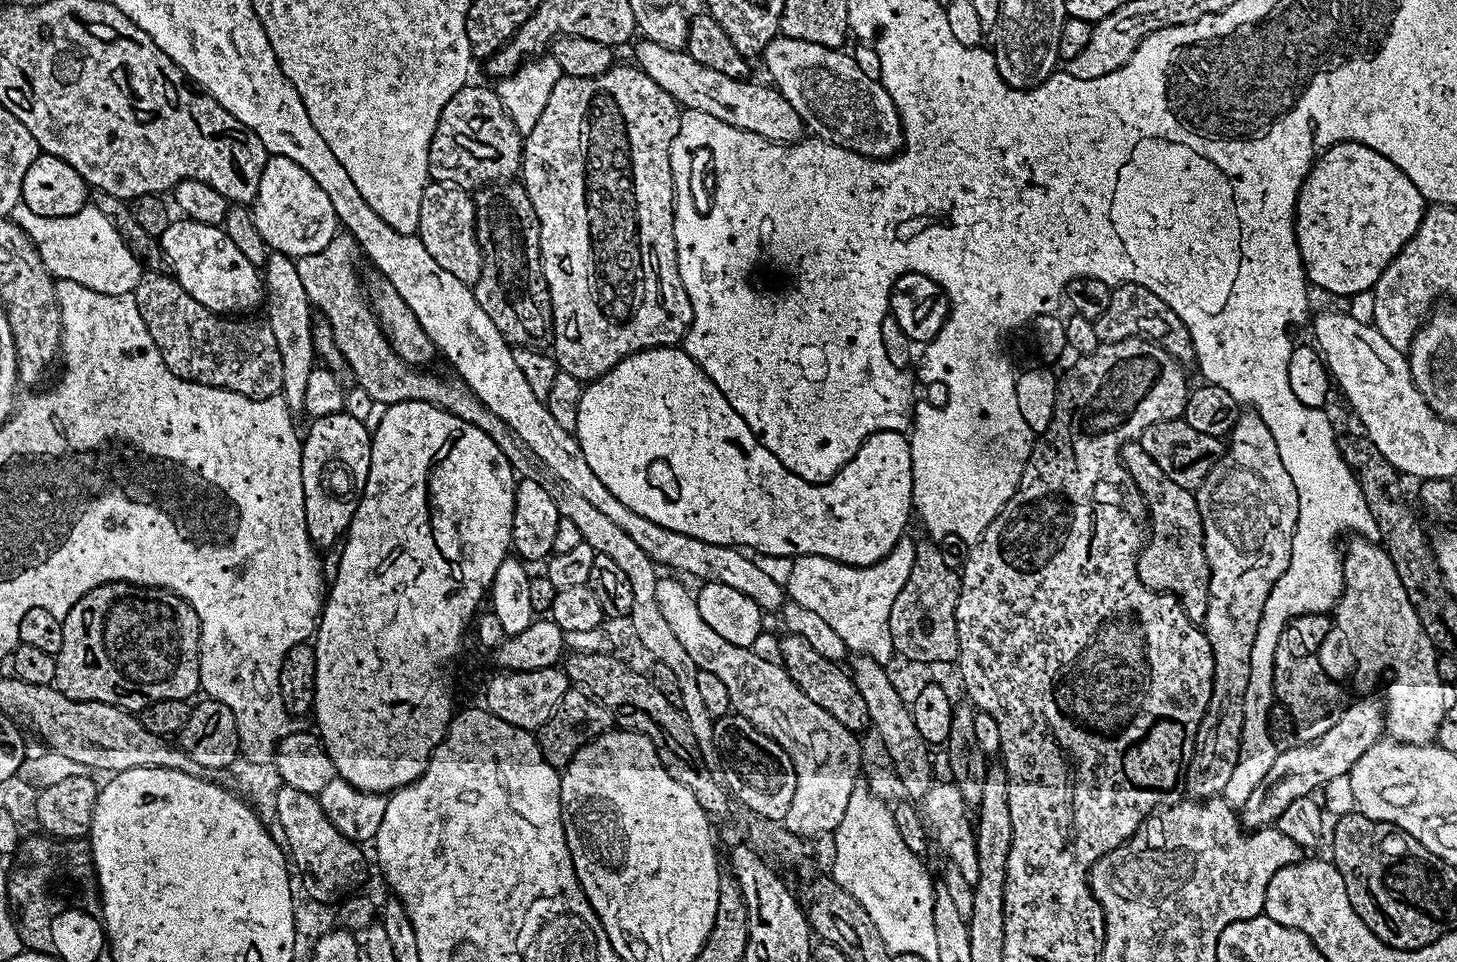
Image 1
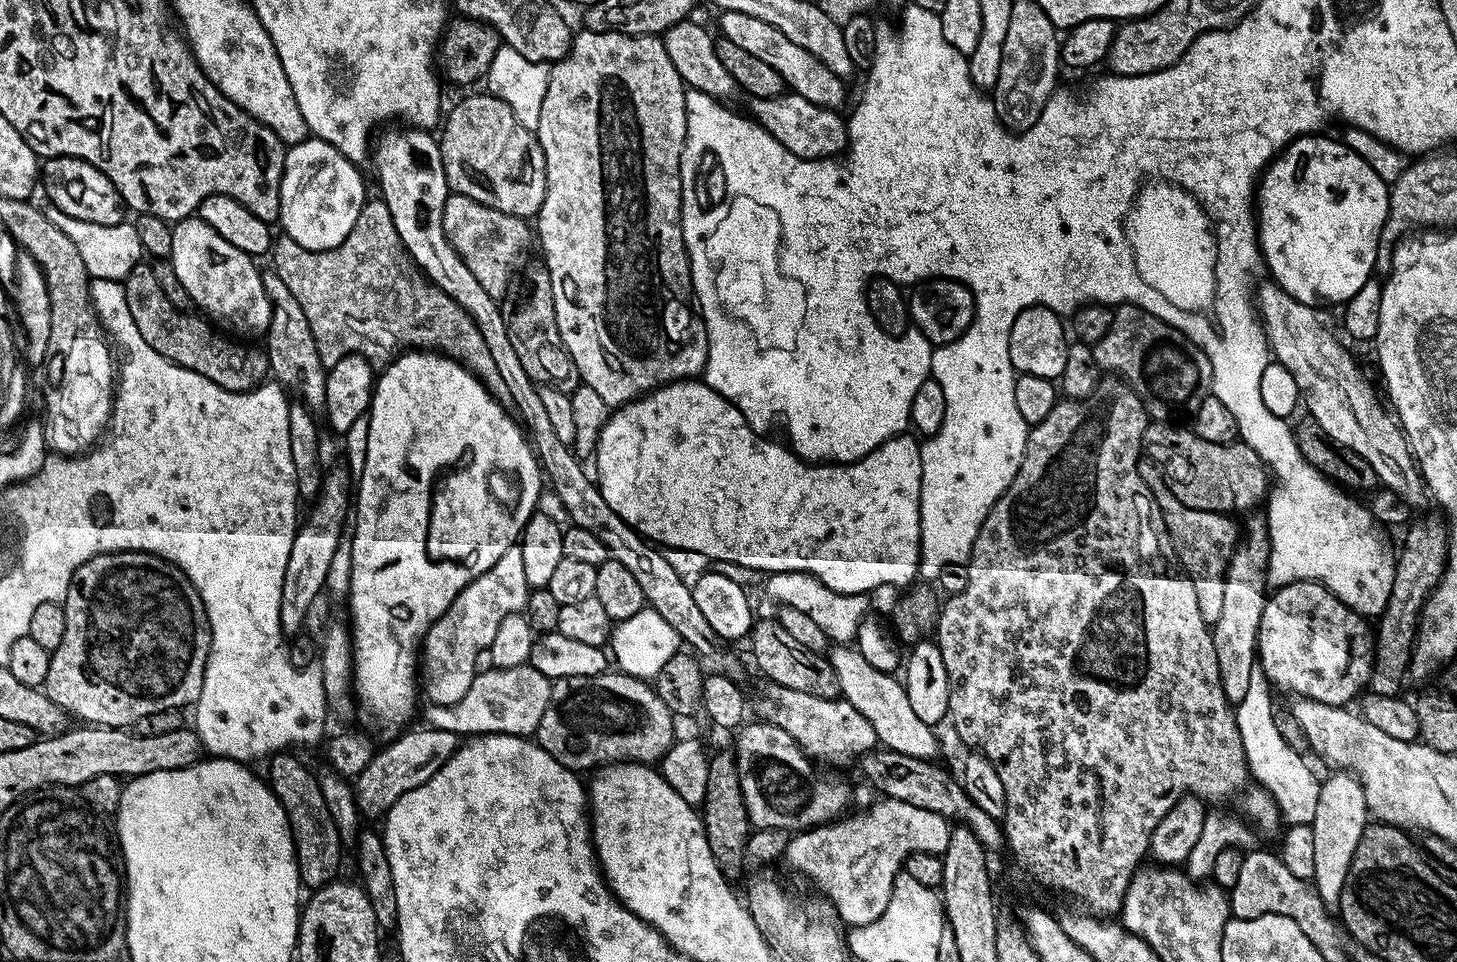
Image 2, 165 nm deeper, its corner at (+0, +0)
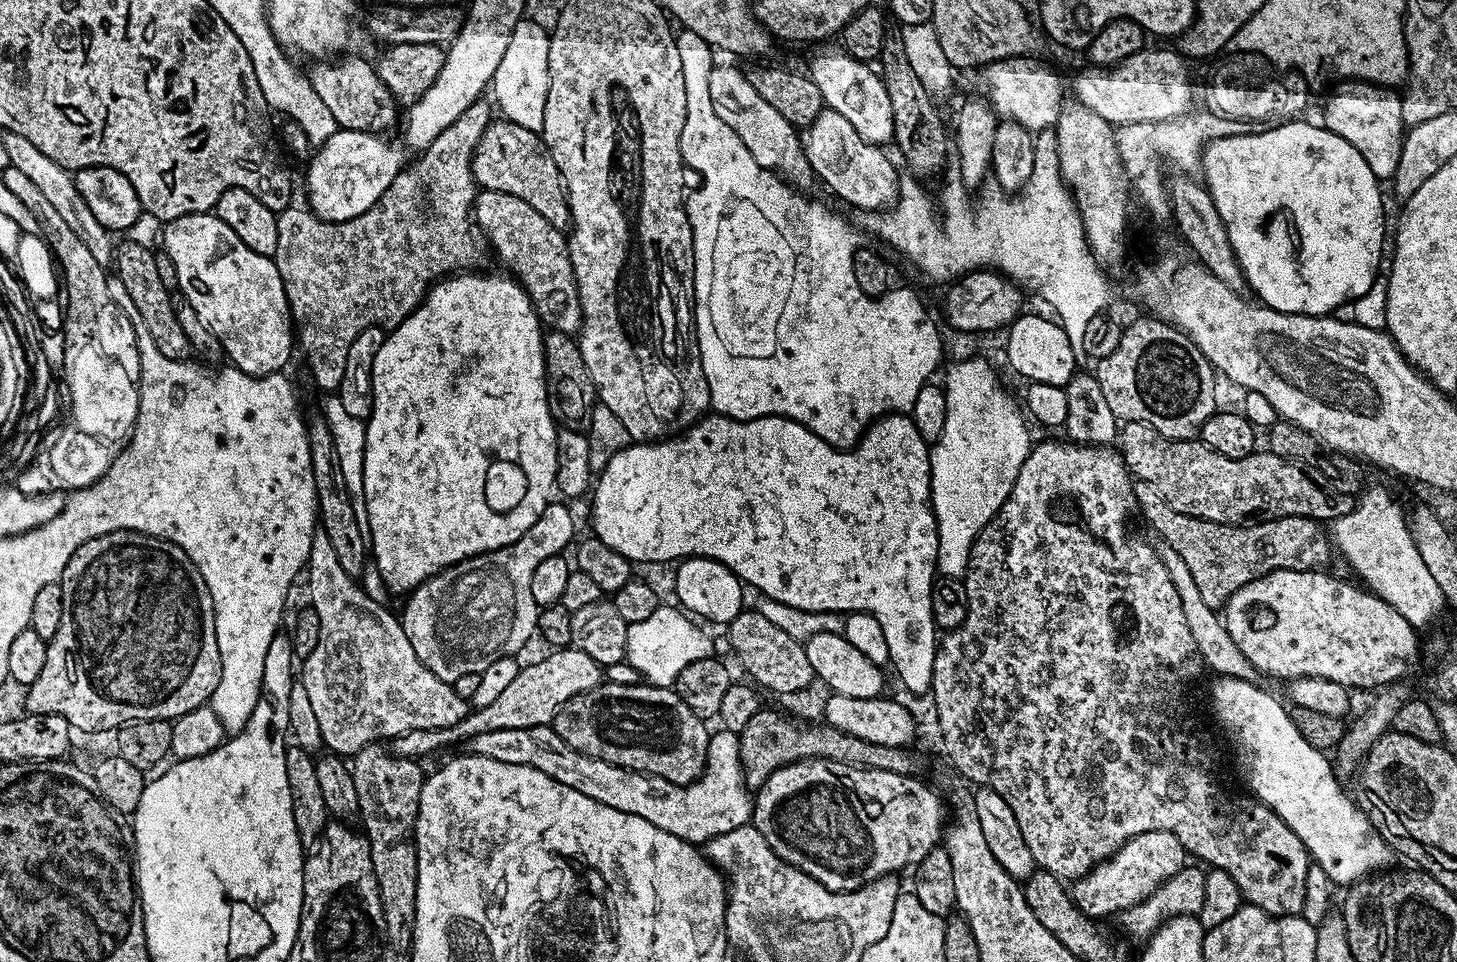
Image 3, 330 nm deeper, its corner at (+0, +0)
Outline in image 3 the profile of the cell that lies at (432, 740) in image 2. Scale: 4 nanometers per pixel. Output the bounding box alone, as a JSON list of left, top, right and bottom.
[466,724,754,846]

